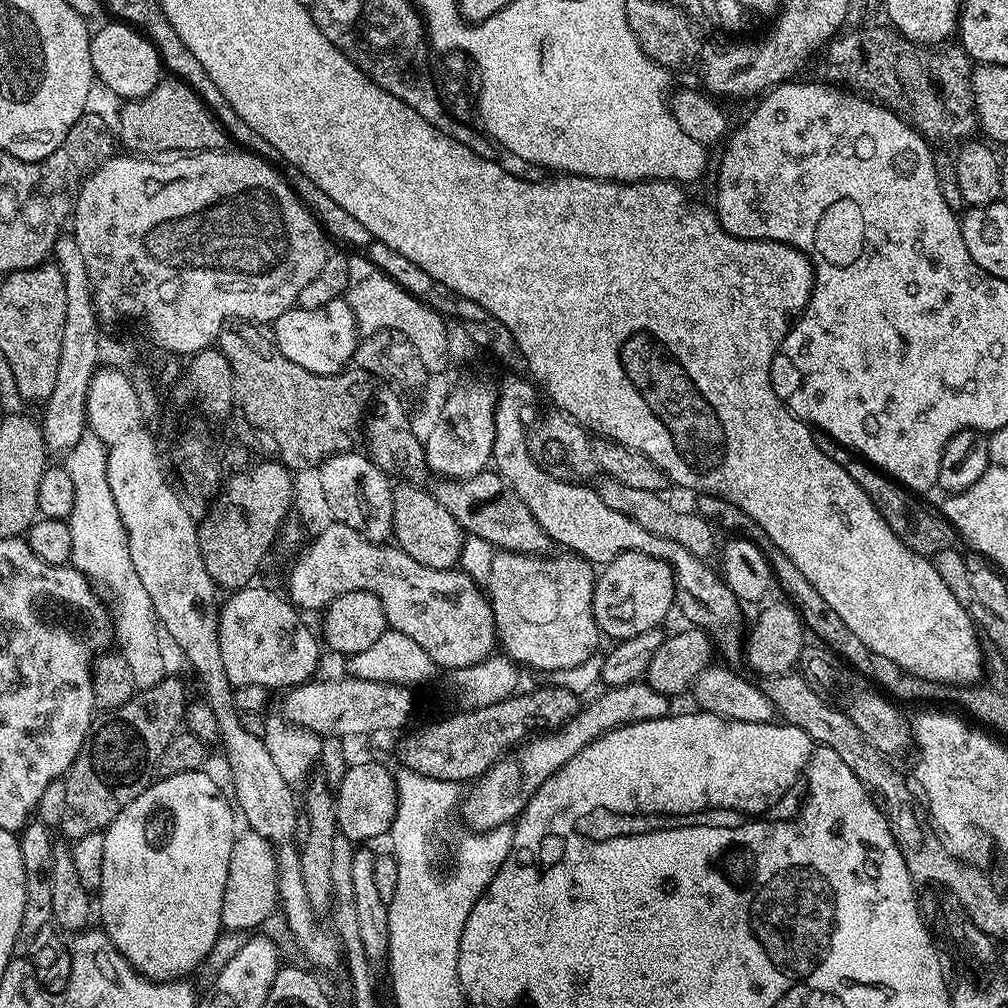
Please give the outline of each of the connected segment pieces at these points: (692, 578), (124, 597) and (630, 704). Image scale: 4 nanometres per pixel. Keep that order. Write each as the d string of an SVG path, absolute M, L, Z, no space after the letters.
M528 378L508 380L504 385L499 385L494 410L496 433L490 461L494 471L507 482L510 490L514 490L514 494L518 494L518 498L522 498L522 502L526 502L526 510L534 514L534 522L542 526L542 530L552 540L553 545L561 544L564 547L561 549L583 556L589 564L603 566L618 558L620 552L650 554L667 562L672 568L676 583L675 607L678 612L680 608L689 625L701 628L712 637L719 655L721 652L729 660L725 660L729 665L736 666L736 663L741 663L742 636L740 640L740 628L736 623L740 620L742 604L726 586L723 575L713 565L712 569L701 557L690 554L686 546L678 546L678 542L670 542L670 538L658 538L658 534L650 534L650 530L626 518L626 514L610 510L610 506L602 502L595 487L579 488L576 484L555 480L550 473L543 472L536 465L537 457L535 455L532 457L528 453L528 442L530 443L528 431L530 425L537 419L536 392L538 393L537 385Z
M86 434L66 454L65 460L68 461L63 461L62 466L74 482L74 510L67 519L70 538L74 538L71 567L77 568L92 581L106 600L108 598L114 638L118 644L120 642L119 655L126 658L137 689L149 688L166 675L164 652L160 649L162 629L154 614L154 602L150 602L150 594L146 594L146 586L138 582L138 574L134 574L134 562L130 562L126 526L122 526L118 505L108 485L108 448L98 437Z
M646 682L627 684L621 688L605 687L603 691L596 704L589 708L588 705L581 707L561 728L547 734L533 735L515 750L495 760L490 770L486 770L469 787L472 788L469 792L467 789L458 812L461 817L464 815L464 820L472 827L469 829L473 833L483 834L491 828L512 824L520 811L528 805L528 799L542 786L542 782L546 782L546 778L550 778L563 764L570 762L570 758L574 758L578 750L590 746L590 742L594 742L602 734L621 728L624 724L657 720L669 715L669 697L658 694L658 690L654 690Z

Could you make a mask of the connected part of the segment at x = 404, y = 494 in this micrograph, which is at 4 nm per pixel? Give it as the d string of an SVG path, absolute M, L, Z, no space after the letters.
M400 482L392 489L392 535L395 547L410 554L414 562L442 570L459 565L466 533L458 526L454 514L450 514L450 510L446 510L431 491L423 492L412 482Z

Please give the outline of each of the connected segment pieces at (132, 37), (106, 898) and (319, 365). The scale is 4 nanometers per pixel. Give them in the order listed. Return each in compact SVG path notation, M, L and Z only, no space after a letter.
M111 23L91 33L90 62L95 79L99 83L101 80L114 95L121 96L121 101L137 100L150 94L161 82L160 52L139 29L126 23Z
M201 770L157 779L149 784L148 789L142 794L138 794L138 798L134 798L134 802L130 802L130 806L126 806L126 810L122 810L122 814L118 814L118 818L114 818L114 822L104 832L106 854L102 858L102 886L98 893L98 920L101 920L99 923L102 925L102 931L108 935L112 945L128 959L133 970L145 976L147 980L167 982L188 978L188 975L199 964L201 967L207 961L209 954L212 953L212 947L216 945L216 939L222 935L222 894L226 890L226 874L230 866L232 847L238 835L238 827L236 828L238 816L229 797L227 795L224 797L220 793L219 786L206 773L207 771Z
M339 298L320 309L295 307L286 310L286 314L271 321L270 335L278 350L282 350L290 362L298 362L302 370L310 370L310 374L335 376L345 371L353 359L358 343L358 325L347 299Z

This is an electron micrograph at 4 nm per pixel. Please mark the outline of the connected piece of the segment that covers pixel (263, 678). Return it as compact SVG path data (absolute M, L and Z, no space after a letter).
M256 587L233 591L218 612L220 653L228 681L233 686L249 684L269 690L287 690L309 683L317 675L316 667L320 664L322 644L317 633L315 636L300 621L301 613L291 600L268 588Z

